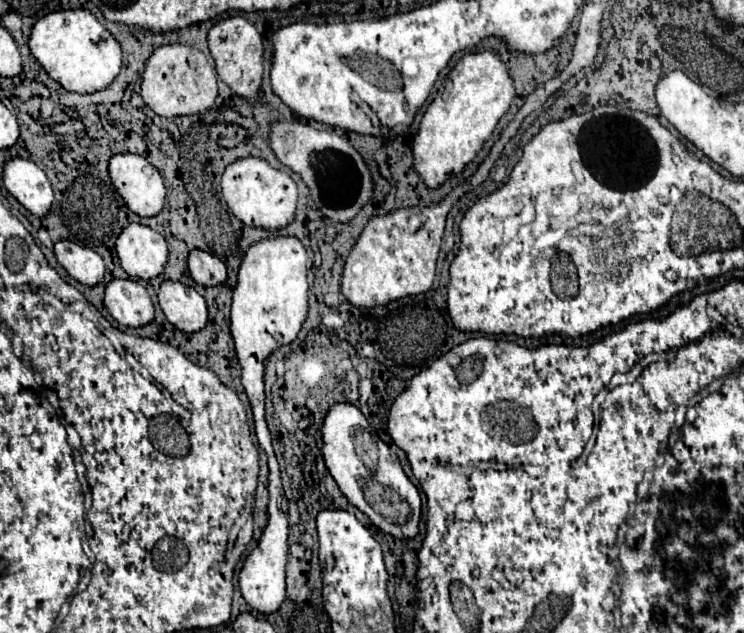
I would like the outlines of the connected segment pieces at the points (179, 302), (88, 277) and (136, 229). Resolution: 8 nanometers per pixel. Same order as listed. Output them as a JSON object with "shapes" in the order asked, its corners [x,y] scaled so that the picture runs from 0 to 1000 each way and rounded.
{"shapes":[[[[218,445],[212,474],[226,509],[250,528],[269,524],[280,512],[280,487],[274,471],[250,449]]],[[[81,379],[73,385],[73,401],[81,420],[108,449],[129,452],[140,442],[142,417],[126,395],[94,379]]],[[[172,354],[156,379],[156,398],[175,439],[204,442],[223,427],[226,382],[210,363],[191,354]]]]}

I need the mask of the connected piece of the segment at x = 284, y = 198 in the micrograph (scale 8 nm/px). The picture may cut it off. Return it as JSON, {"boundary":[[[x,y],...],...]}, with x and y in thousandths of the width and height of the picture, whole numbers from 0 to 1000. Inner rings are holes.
{"boundary":[[[336,246],[309,259],[301,269],[296,294],[309,335],[328,357],[355,360],[355,363],[379,363],[387,354],[392,354],[398,344],[398,316],[401,316],[398,288],[387,275],[368,269],[358,253]]]}

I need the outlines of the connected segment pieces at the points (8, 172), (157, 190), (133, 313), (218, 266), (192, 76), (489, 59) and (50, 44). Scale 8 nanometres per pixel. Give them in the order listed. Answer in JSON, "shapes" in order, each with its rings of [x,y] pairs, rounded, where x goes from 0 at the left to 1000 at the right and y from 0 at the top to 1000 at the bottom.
{"shapes":[[[[35,250],[11,253],[5,259],[5,294],[46,341],[62,344],[70,335],[70,291],[46,256]]],[[[156,243],[145,262],[151,291],[164,306],[169,325],[191,341],[215,338],[223,322],[223,294],[215,272],[183,243]]],[[[151,442],[142,452],[140,480],[151,502],[169,518],[196,515],[207,506],[207,480],[196,455],[180,442]]],[[[258,395],[253,404],[253,423],[255,423],[255,439],[266,452],[285,455],[285,452],[296,452],[306,442],[304,417],[282,398]]],[[[231,70],[212,76],[199,92],[196,111],[191,117],[191,155],[212,183],[234,186],[272,180],[288,167],[290,152],[290,114],[269,79],[247,70]]],[[[664,82],[626,85],[608,107],[597,139],[575,167],[554,231],[556,269],[565,275],[573,297],[591,297],[599,281],[624,272],[624,265],[651,234],[653,221],[659,221],[669,190],[683,177],[688,158],[688,123]]],[[[121,16],[70,19],[70,25],[59,25],[59,32],[46,38],[38,73],[65,120],[94,145],[134,145],[156,126],[164,107],[164,76],[159,63],[129,32]]]]}

